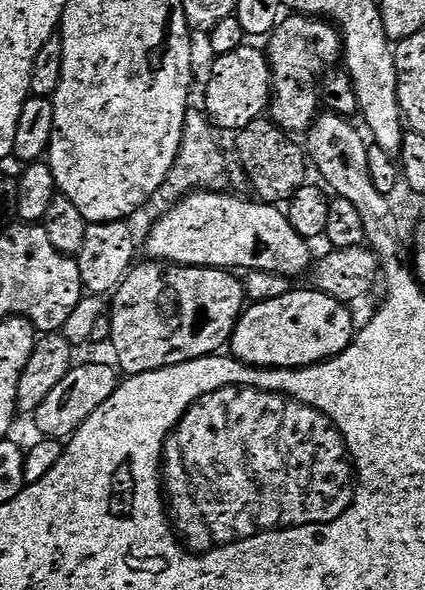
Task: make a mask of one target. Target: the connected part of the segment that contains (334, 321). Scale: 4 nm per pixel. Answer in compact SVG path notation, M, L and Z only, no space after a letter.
M308 286L301 292L291 290L280 297L249 303L240 313L236 329L232 331L231 355L243 364L251 364L253 368L308 368L311 364L320 364L352 345L354 327L351 310L347 303Z

